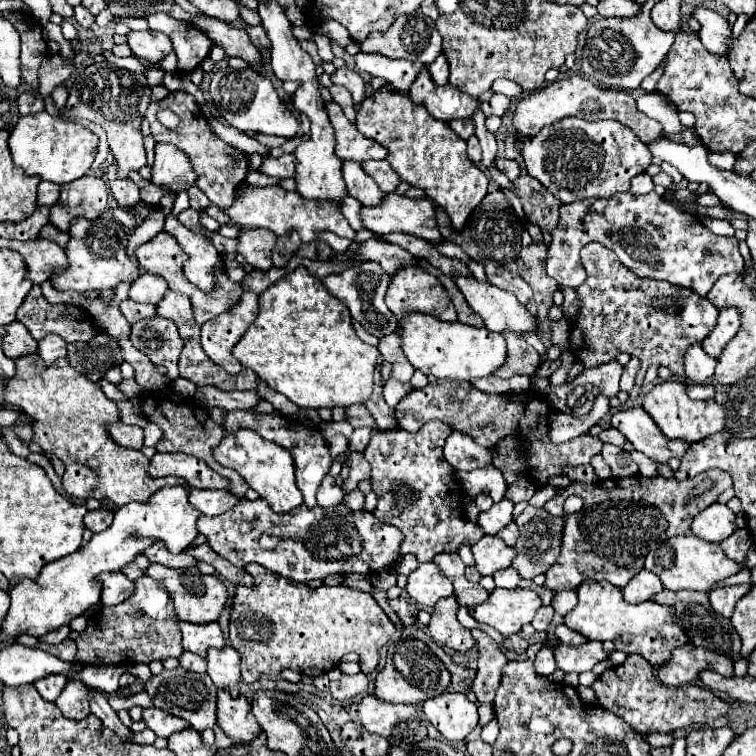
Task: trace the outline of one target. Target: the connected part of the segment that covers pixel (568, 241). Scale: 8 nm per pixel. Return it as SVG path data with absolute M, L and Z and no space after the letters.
M620 192L606 200L564 204L560 206L560 220L550 234L552 244L548 248L546 272L560 286L570 288L578 288L586 280L586 270L580 266L580 250L588 242L600 242L616 252L618 260L640 278L666 280L674 286L690 288L698 296L706 296L720 276L744 270L736 238L712 234L698 216L682 212L656 192L644 196Z

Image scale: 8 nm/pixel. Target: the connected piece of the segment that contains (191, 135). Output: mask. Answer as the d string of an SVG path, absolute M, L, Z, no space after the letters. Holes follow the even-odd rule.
M170 92L164 100L160 102L152 102L148 106L148 112L146 112L146 120L150 122L150 130L156 138L156 142L170 142L174 144L176 148L180 148L192 162L192 168L194 172L198 174L196 178L196 186L210 198L212 204L216 204L218 208L228 208L234 200L234 190L238 184L244 182L246 174L248 174L248 154L236 150L234 146L230 144L224 144L222 140L218 140L212 130L208 128L206 124L206 118L202 114L202 110L198 108L198 104L194 102L194 98L186 92ZM162 108L168 108L172 110L174 114L178 114L180 118L180 124L170 130L166 126L162 126L158 120L156 120L156 112L162 110Z

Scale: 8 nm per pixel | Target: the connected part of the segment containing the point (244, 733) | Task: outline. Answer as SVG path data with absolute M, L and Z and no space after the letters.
M216 690L216 724L236 744L248 744L260 734L260 724L254 718L246 696L232 698L228 690Z

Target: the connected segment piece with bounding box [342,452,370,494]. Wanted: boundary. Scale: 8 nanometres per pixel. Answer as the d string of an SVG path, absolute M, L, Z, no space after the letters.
M352 452L352 456L350 456L350 476L342 484L344 494L350 494L352 490L358 488L358 482L368 480L368 478L370 478L370 464L366 462L366 458L362 454Z

